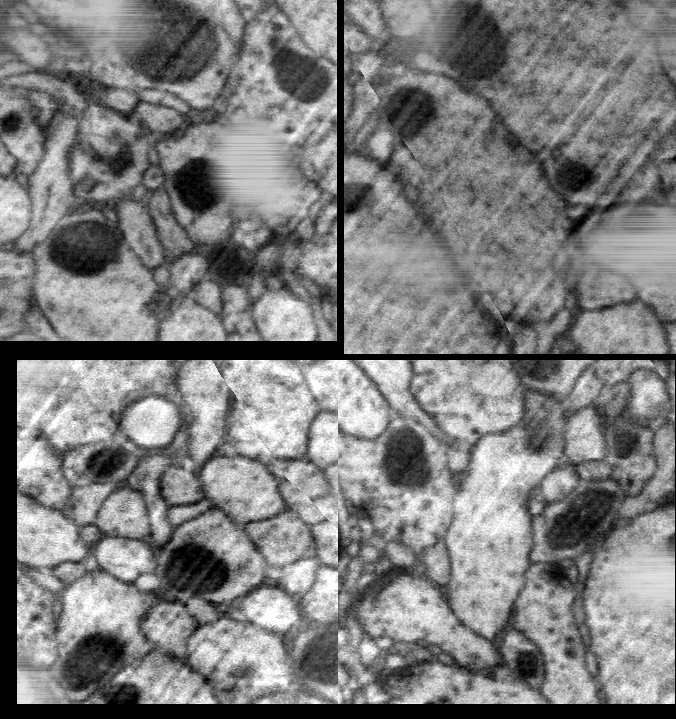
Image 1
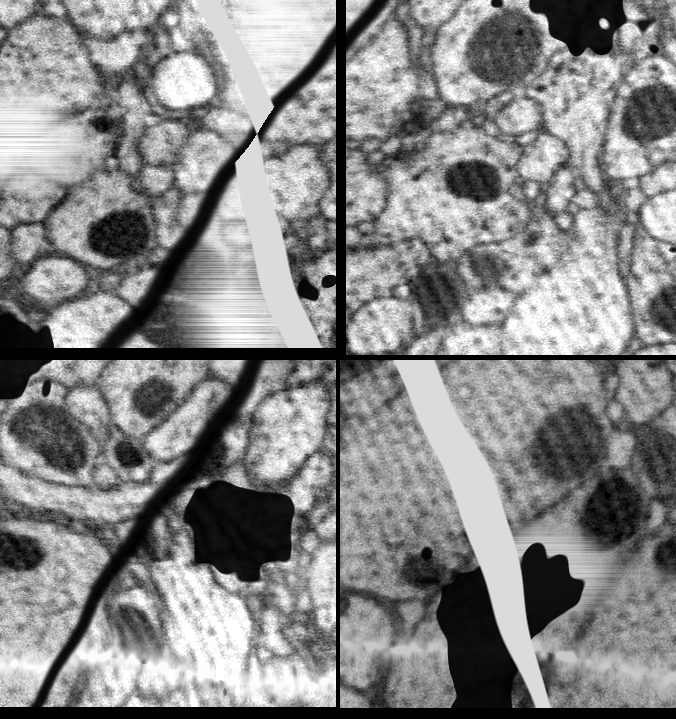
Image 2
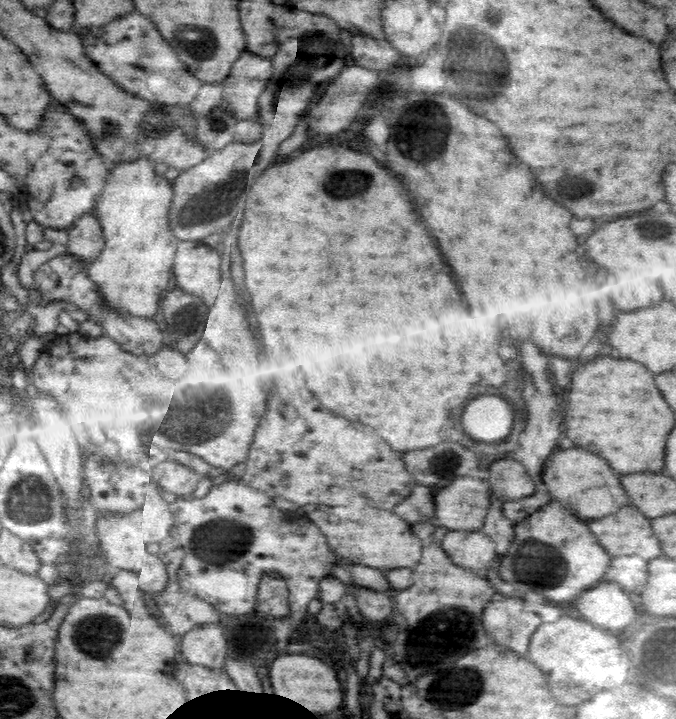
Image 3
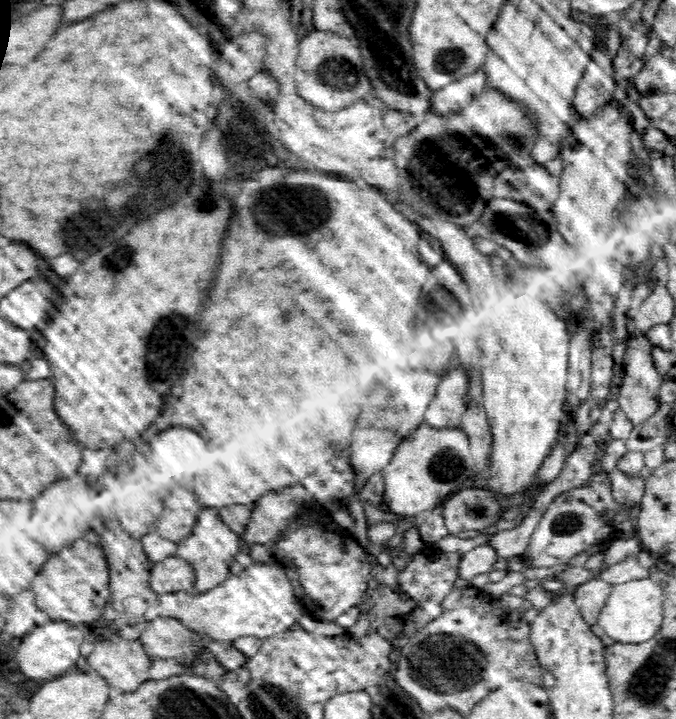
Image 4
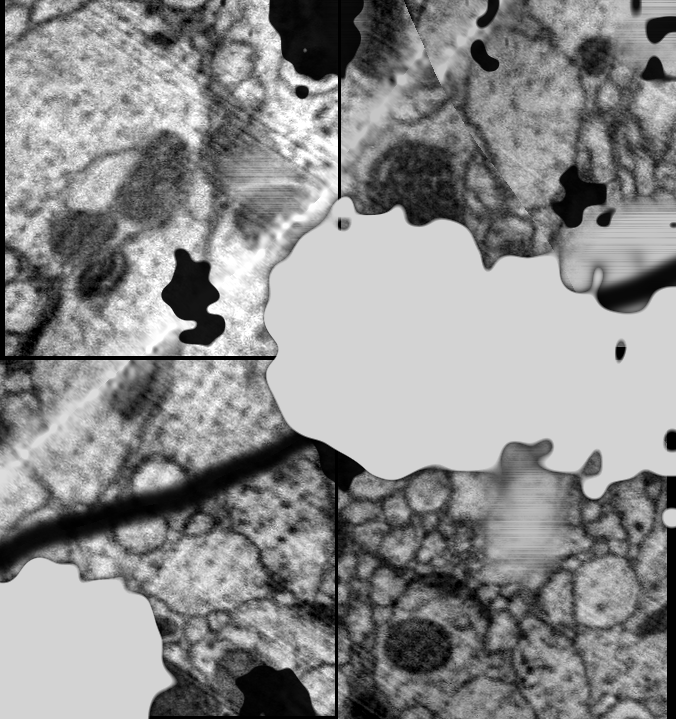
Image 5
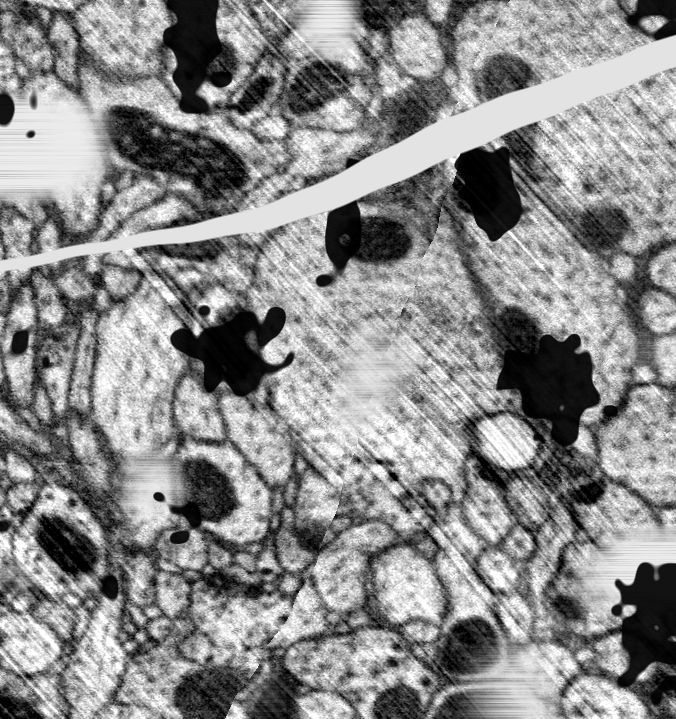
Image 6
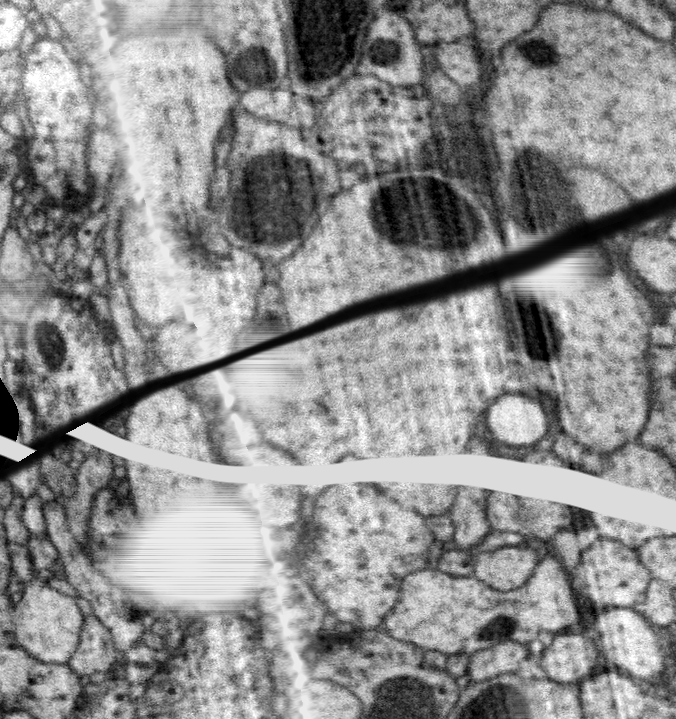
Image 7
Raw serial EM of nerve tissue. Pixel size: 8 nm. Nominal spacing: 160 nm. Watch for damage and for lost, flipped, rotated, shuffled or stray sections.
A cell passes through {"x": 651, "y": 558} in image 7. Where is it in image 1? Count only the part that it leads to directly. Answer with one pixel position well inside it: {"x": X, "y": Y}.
{"x": 284, "y": 538}

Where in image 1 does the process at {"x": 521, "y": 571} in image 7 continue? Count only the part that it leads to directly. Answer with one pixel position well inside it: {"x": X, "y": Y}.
{"x": 125, "y": 559}

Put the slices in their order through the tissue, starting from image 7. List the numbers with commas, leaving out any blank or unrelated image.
7, 5, 4, 6, 2, 3, 1

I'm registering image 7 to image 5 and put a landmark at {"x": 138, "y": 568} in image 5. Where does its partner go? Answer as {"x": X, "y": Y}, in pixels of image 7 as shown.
{"x": 498, "y": 595}

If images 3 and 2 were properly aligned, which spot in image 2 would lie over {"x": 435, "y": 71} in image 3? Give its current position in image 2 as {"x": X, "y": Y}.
{"x": 627, "y": 431}

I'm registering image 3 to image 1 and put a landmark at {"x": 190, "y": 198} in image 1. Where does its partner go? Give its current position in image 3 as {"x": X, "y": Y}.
{"x": 197, "y": 550}

